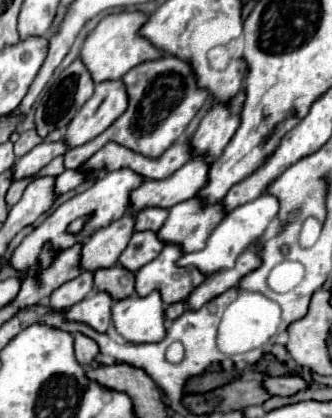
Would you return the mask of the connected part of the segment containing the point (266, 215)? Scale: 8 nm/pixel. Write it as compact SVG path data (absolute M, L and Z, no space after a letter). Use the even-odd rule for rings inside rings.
M263 194L243 206L237 206L235 210L231 210L223 222L213 230L213 234L207 240L207 246L203 250L191 252L191 254L183 254L179 258L179 266L195 266L199 268L205 276L217 272L217 270L225 270L225 268L233 268L237 256L255 240L259 240L265 232L265 228L269 226L269 222L279 214L279 200L273 194Z

